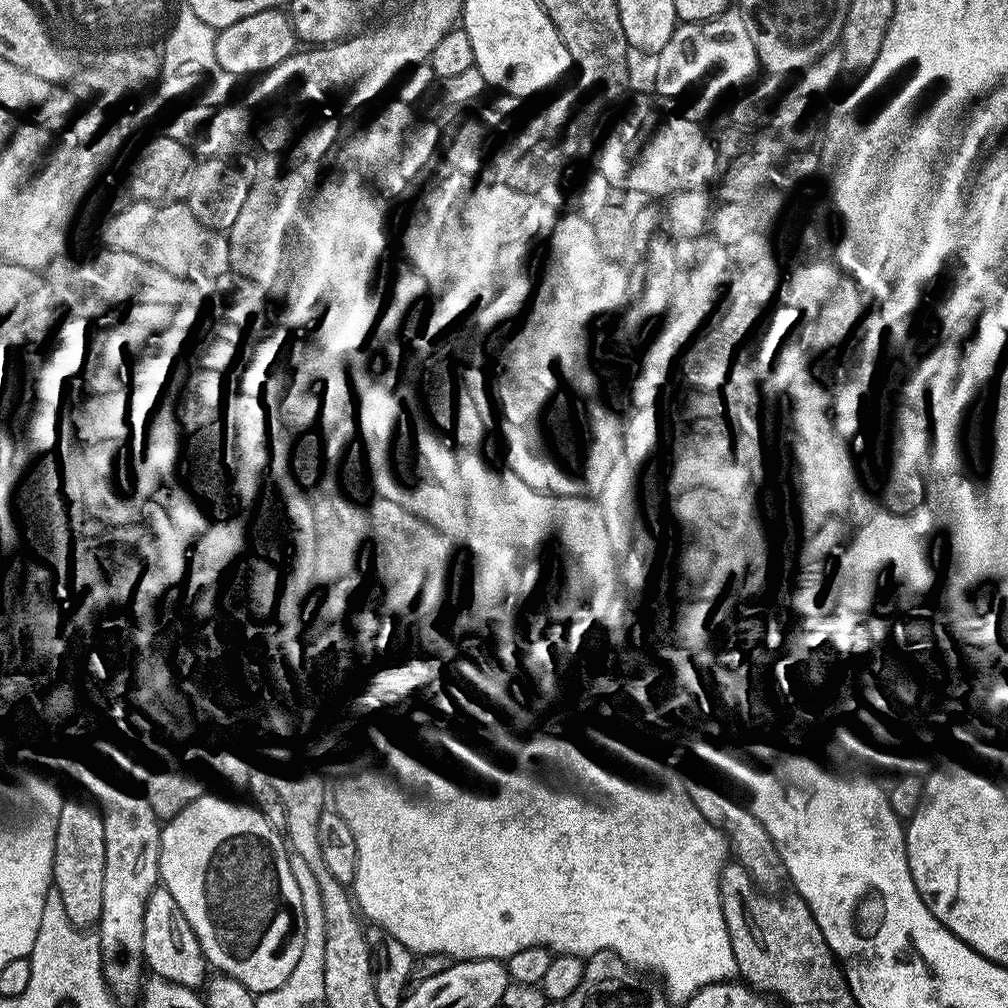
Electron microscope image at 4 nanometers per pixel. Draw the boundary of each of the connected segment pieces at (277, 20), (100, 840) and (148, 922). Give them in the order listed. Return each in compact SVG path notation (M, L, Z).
M267 8L258 14L250 14L250 18L242 18L242 22L234 22L234 26L219 29L214 42L214 58L218 58L218 66L222 66L222 70L232 76L256 78L261 72L278 66L282 58L290 58L297 48L298 41L287 11Z
M65 799L58 814L58 830L54 842L52 883L62 898L66 918L76 928L91 929L102 914L102 874L106 874L106 834L104 820L91 799Z
M157 886L150 894L146 912L142 914L142 950L147 971L178 986L199 989L209 975L210 965L204 959L204 951L194 930L190 930L190 922L186 922L186 914L178 910L178 902L174 902L170 890L163 886Z

